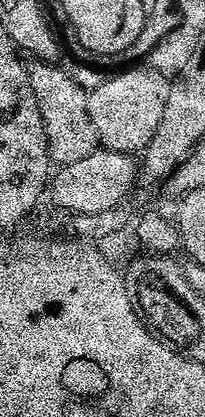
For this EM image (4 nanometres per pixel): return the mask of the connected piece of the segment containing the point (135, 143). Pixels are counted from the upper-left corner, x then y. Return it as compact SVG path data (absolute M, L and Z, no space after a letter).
M145 65L125 69L117 74L99 89L89 92L91 125L95 125L95 133L104 150L136 156L144 153L151 145L155 133L159 133L171 83L168 78Z

